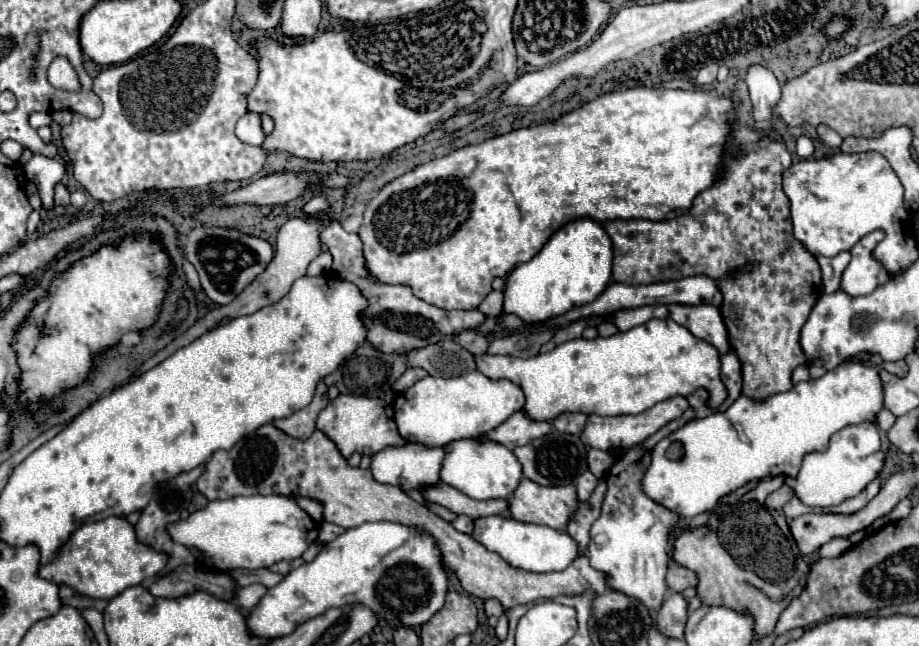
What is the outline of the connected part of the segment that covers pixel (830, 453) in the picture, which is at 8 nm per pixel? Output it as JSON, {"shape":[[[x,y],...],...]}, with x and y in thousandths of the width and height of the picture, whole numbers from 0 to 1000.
{"shape":[[[938,653],[912,666],[903,678],[903,690],[899,700],[877,703],[868,737],[857,740],[855,749],[877,783],[901,786],[918,777],[921,771],[934,768],[960,728],[962,728],[962,697],[958,690],[955,659],[951,653]]]}

